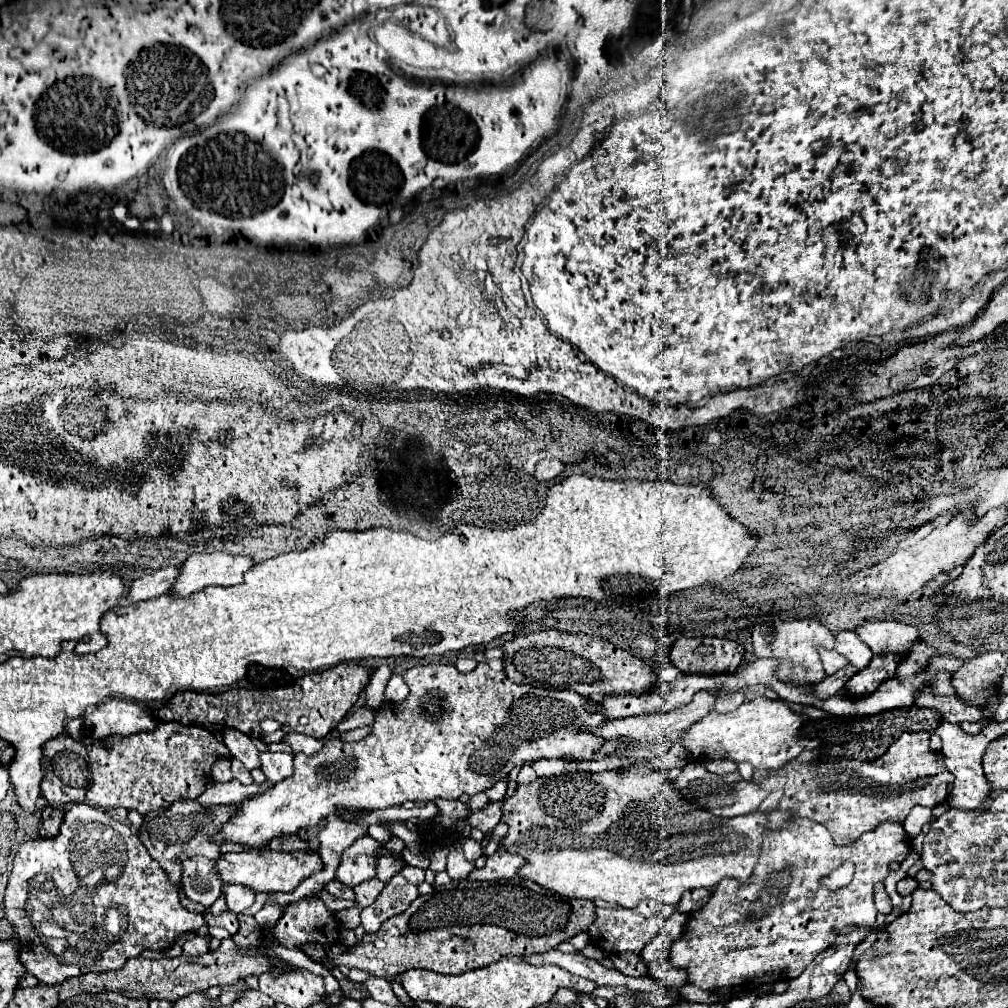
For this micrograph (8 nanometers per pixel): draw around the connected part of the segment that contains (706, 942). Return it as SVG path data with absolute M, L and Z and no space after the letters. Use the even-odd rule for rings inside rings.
M771 811L769 813L769 829L763 833L761 857L753 877L745 881L745 885L737 885L733 879L723 879L709 899L709 903L691 913L685 933L671 947L671 961L677 967L685 967L689 973L689 983L717 993L741 995L757 989L763 983L789 981L799 977L805 967L817 957L817 953L825 951L845 925L873 925L877 917L877 909L873 903L873 885L883 881L889 873L891 861L903 861L909 853L911 837L905 833L901 823L881 821L873 831L863 833L855 843L839 847L829 837L829 831L811 819L799 819L795 815ZM843 861L851 861L857 871L849 887L839 891L831 891L821 885L821 877L829 875L833 869L841 867Z

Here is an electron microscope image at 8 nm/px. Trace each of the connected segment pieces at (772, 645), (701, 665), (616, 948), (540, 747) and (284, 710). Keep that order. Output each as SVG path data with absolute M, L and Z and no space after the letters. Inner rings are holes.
M771 619L771 621L757 621L751 629L753 637L753 651L757 657L775 657L779 661L777 675L783 681L791 683L817 683L825 677L825 671L819 663L819 645L831 649L835 643L833 633L817 619Z
M681 637L673 643L671 661L687 673L721 673L737 669L745 647L721 637ZM699 645L711 645L711 653L699 653Z
M649 899L641 901L635 909L597 909L597 919L589 927L591 943L603 949L607 955L623 953L623 951L641 953L641 949L657 935L657 931L663 927L663 923L669 919L673 911L675 911L673 905L665 905Z
M479 663L471 673L459 673L453 665L425 665L413 667L403 675L411 693L403 703L385 703L377 711L377 719L371 725L373 733L359 743L343 743L329 739L327 745L313 757L297 755L295 773L273 785L263 795L255 795L241 803L237 815L221 827L213 837L217 843L235 841L249 849L263 849L277 835L293 835L299 829L319 825L329 815L337 815L339 807L355 809L387 809L403 805L405 801L435 801L435 799L459 799L461 795L477 795L491 789L497 781L509 775L515 765L525 765L535 759L561 759L573 755L579 761L597 759L599 751L611 745L609 741L581 731L581 725L603 725L607 719L599 713L589 713L591 707L585 697L573 691L549 691L533 685L517 685L505 677L503 671L491 669L487 663ZM443 695L443 713L435 719L425 713L425 701Z
M339 663L321 673L307 673L295 683L267 691L233 689L225 693L175 693L155 717L159 721L179 721L183 725L197 725L205 729L233 727L263 743L279 743L287 733L303 733L309 737L327 737L329 731L347 715L359 693L367 687L375 669L359 663Z

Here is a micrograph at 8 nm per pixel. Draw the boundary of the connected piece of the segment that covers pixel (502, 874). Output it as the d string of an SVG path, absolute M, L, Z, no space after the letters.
M497 849L493 857L487 857L487 865L483 869L473 869L471 875L467 877L469 881L479 881L479 879L513 879L517 875L517 869L521 867L521 857L511 855L507 851Z

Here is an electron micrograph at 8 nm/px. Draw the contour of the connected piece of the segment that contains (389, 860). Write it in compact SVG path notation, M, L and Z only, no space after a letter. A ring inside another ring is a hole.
M389 853L383 855L377 863L377 879L381 881L389 881L395 873L399 873L403 869L403 857L399 853Z

